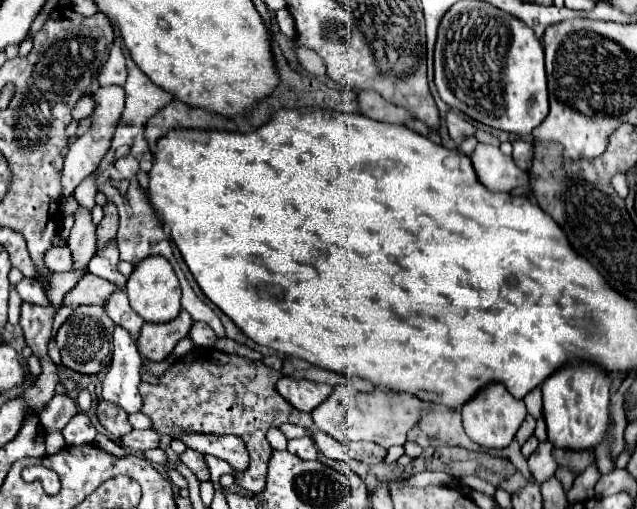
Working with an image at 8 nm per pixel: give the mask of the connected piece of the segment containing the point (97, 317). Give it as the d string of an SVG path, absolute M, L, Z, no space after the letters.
M96 305L76 307L60 325L56 335L56 343L62 353L62 365L88 375L96 375L102 369L106 369L112 359L112 329L114 321L104 313L102 307Z

